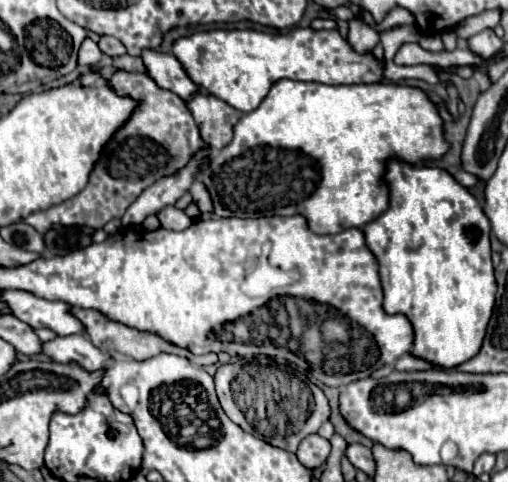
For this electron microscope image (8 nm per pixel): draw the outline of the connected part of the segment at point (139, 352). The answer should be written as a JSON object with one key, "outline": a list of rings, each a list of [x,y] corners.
{"outline":[[[72,308],[70,312],[86,326],[86,334],[96,348],[104,348],[110,354],[120,352],[136,360],[148,360],[162,352],[162,338],[156,334],[140,332],[120,322],[108,320],[96,310]]]}

